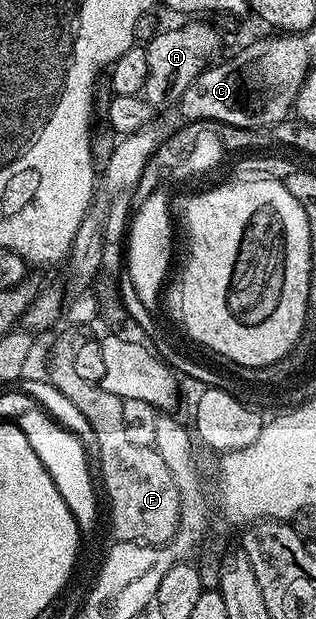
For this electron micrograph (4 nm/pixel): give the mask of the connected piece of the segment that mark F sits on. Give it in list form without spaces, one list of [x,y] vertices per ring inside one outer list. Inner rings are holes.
[[[60,335],[57,337],[56,344],[53,345],[52,352],[48,355],[48,373],[46,373],[46,379],[49,383],[52,383],[55,389],[58,389],[59,393],[62,393],[67,400],[72,401],[74,405],[78,407],[79,412],[86,417],[86,420],[90,421],[90,426],[94,431],[94,435],[97,437],[96,455],[98,456],[98,460],[100,459],[100,477],[98,473],[98,479],[100,483],[101,481],[104,482],[104,491],[108,494],[108,515],[112,518],[112,531],[116,534],[115,538],[122,543],[142,543],[150,547],[159,547],[165,543],[171,543],[173,537],[176,535],[177,529],[180,527],[180,490],[178,489],[178,485],[174,481],[174,477],[170,473],[166,461],[162,461],[162,457],[156,452],[155,446],[148,444],[147,447],[144,443],[135,443],[135,441],[128,436],[128,427],[124,424],[125,400],[119,399],[114,393],[107,391],[105,387],[100,386],[99,382],[92,380],[91,383],[91,381],[80,372],[80,367],[76,364],[76,339],[74,336]]]

